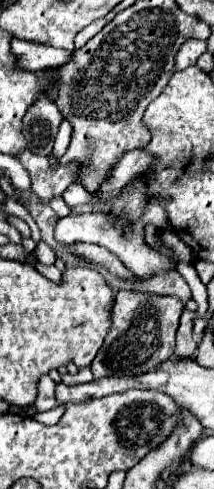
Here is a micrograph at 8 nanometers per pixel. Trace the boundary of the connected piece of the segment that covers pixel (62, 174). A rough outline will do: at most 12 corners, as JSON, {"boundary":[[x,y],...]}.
{"boundary":[[23,150],[17,160],[31,174],[31,192],[43,202],[63,194],[79,162],[51,170],[47,156]]}

